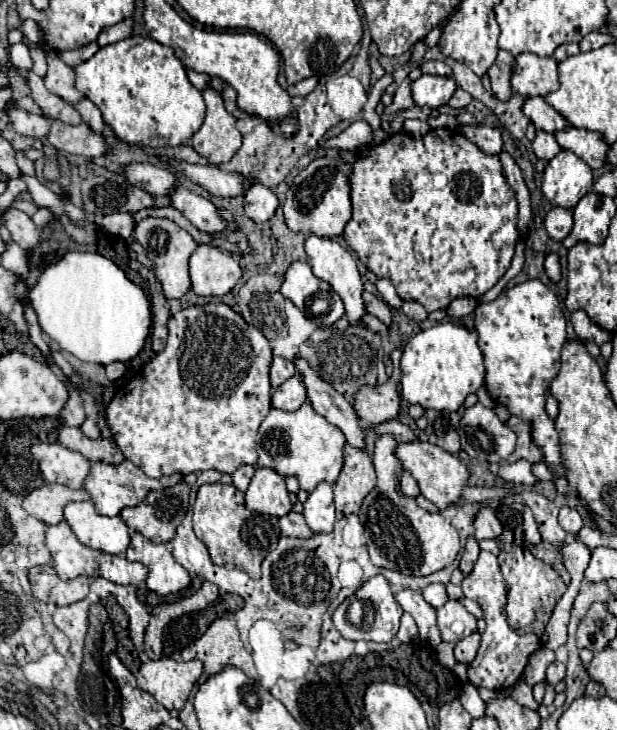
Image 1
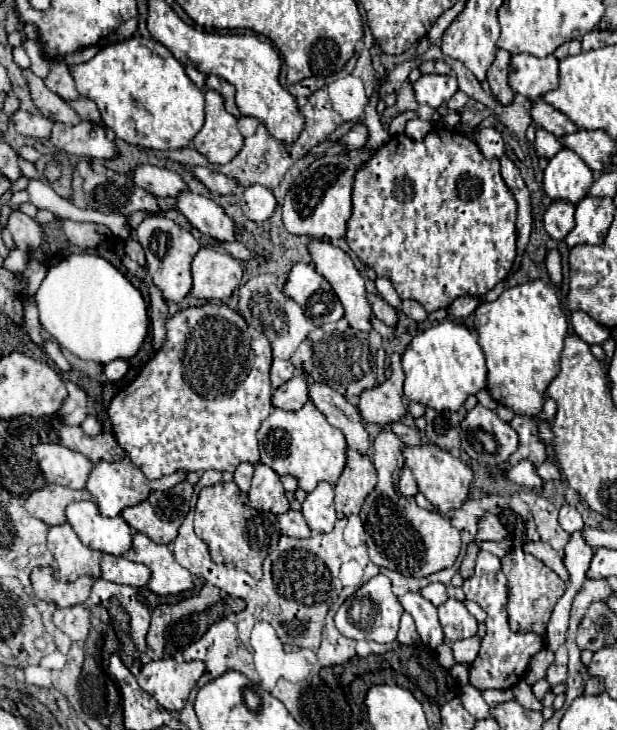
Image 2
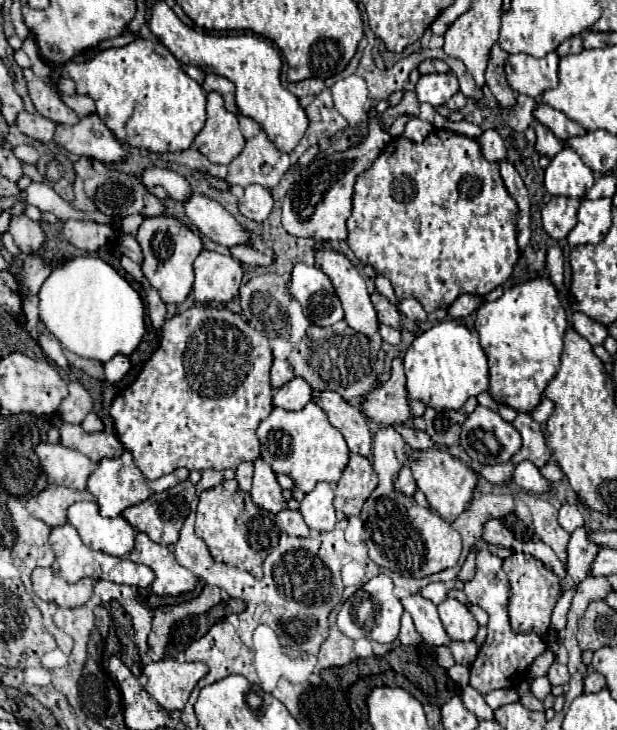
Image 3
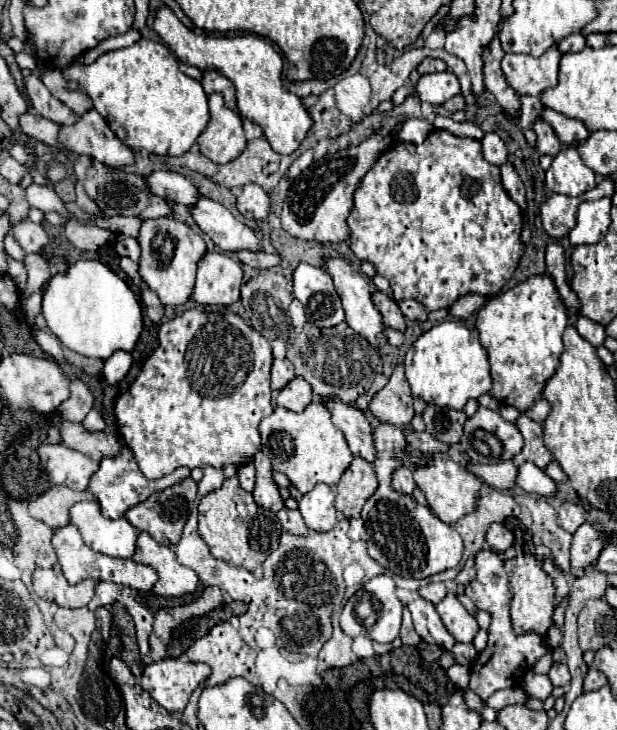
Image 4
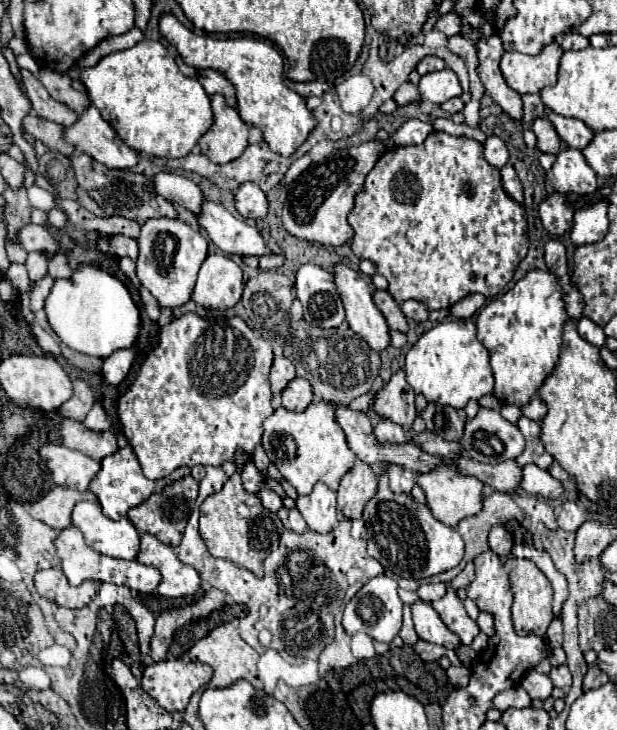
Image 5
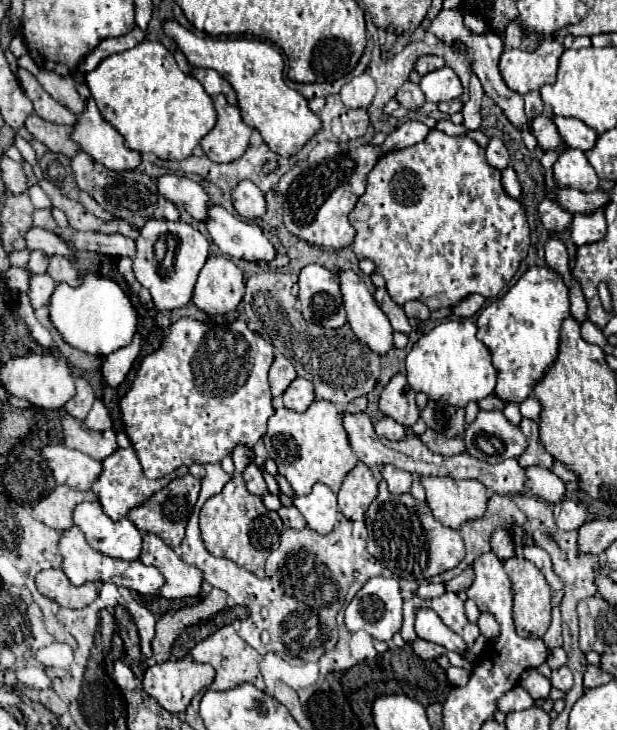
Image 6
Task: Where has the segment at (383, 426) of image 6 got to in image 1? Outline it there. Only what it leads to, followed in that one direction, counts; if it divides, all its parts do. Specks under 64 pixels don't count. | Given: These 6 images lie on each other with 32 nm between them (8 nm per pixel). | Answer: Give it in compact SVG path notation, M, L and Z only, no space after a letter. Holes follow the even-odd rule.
M392 434L378 436L374 448L374 468L378 482L376 488L364 498L358 516L374 540L368 544L368 552L376 566L398 570L406 576L428 576L456 560L460 552L460 536L440 512L430 514L422 510L414 498L408 498L398 490L398 478L402 472L402 462L396 456L398 444L400 442Z

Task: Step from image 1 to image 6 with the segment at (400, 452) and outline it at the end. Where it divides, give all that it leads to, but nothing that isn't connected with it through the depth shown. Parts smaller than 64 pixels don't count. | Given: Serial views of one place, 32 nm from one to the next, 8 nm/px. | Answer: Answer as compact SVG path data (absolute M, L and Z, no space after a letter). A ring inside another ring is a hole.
M428 476L420 478L426 490L426 504L432 514L452 530L460 530L468 520L482 520L488 512L488 492L476 480L452 480Z

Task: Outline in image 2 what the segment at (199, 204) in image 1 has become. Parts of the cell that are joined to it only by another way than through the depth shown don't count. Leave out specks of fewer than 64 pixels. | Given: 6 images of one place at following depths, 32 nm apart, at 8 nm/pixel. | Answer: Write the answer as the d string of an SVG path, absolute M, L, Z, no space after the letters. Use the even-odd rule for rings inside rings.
M182 192L178 208L202 234L218 242L236 242L236 222L214 200L194 192Z

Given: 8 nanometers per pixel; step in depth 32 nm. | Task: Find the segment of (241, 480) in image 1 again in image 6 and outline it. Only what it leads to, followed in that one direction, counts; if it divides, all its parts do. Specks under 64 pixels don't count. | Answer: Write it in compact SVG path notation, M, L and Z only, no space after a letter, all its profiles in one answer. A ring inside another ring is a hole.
M250 464L246 470L244 470L244 480L246 480L246 488L256 494L256 496L266 496L268 494L268 486L262 478L262 472L256 464Z

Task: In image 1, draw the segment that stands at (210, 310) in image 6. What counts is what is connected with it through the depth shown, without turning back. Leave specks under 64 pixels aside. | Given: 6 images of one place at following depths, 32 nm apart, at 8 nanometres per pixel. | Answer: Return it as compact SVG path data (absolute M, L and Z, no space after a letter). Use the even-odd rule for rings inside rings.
M200 244L190 256L190 278L194 294L226 296L242 278L242 268L228 252Z

